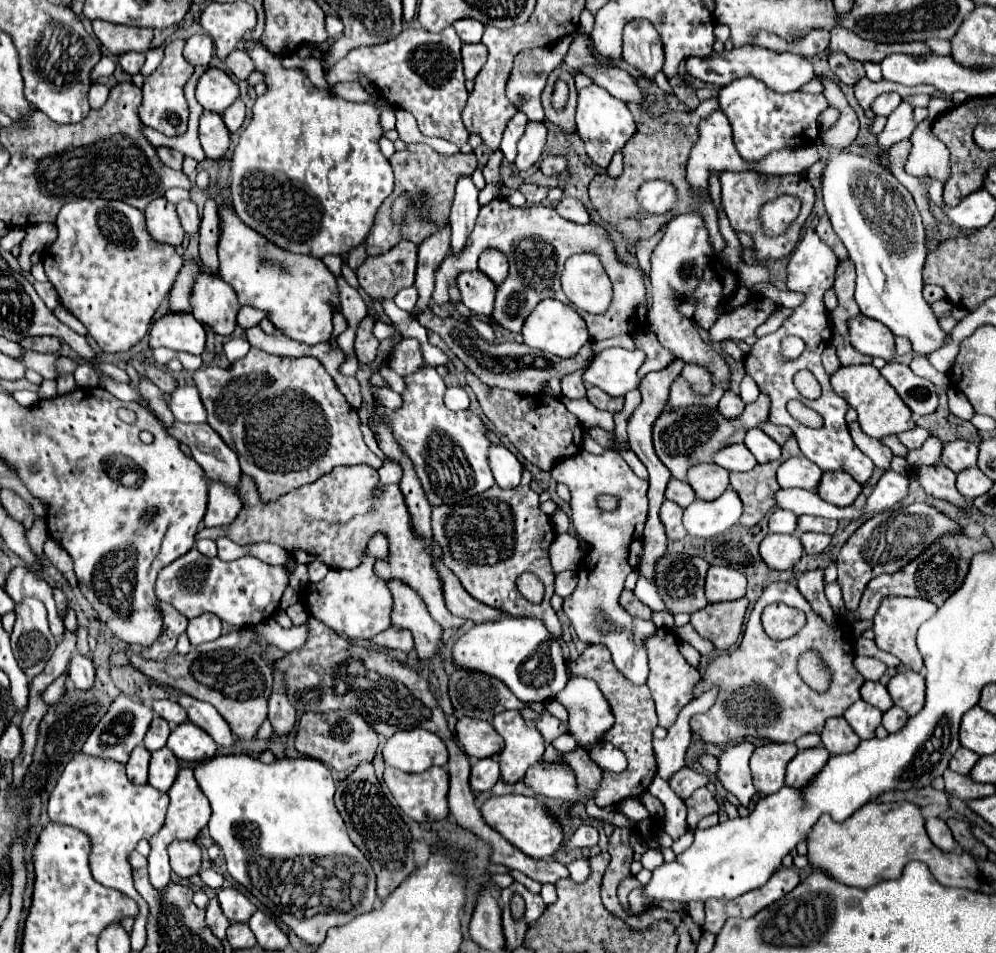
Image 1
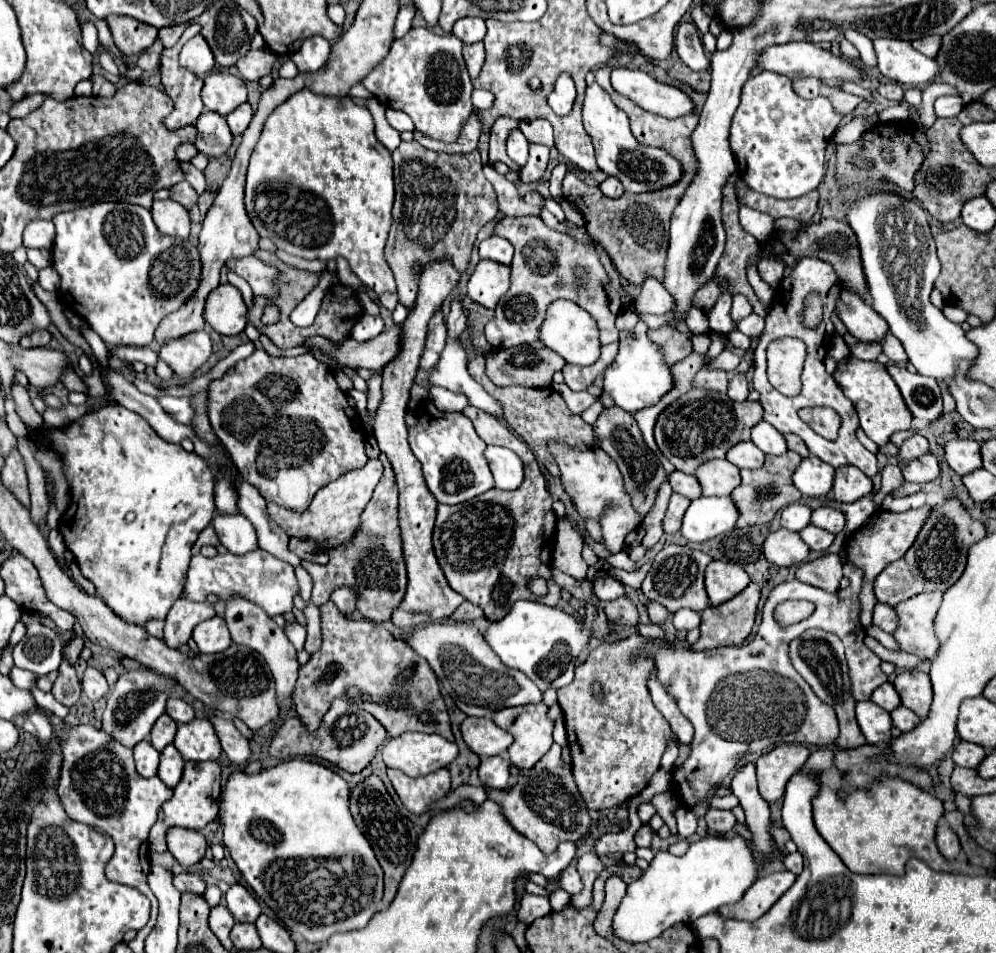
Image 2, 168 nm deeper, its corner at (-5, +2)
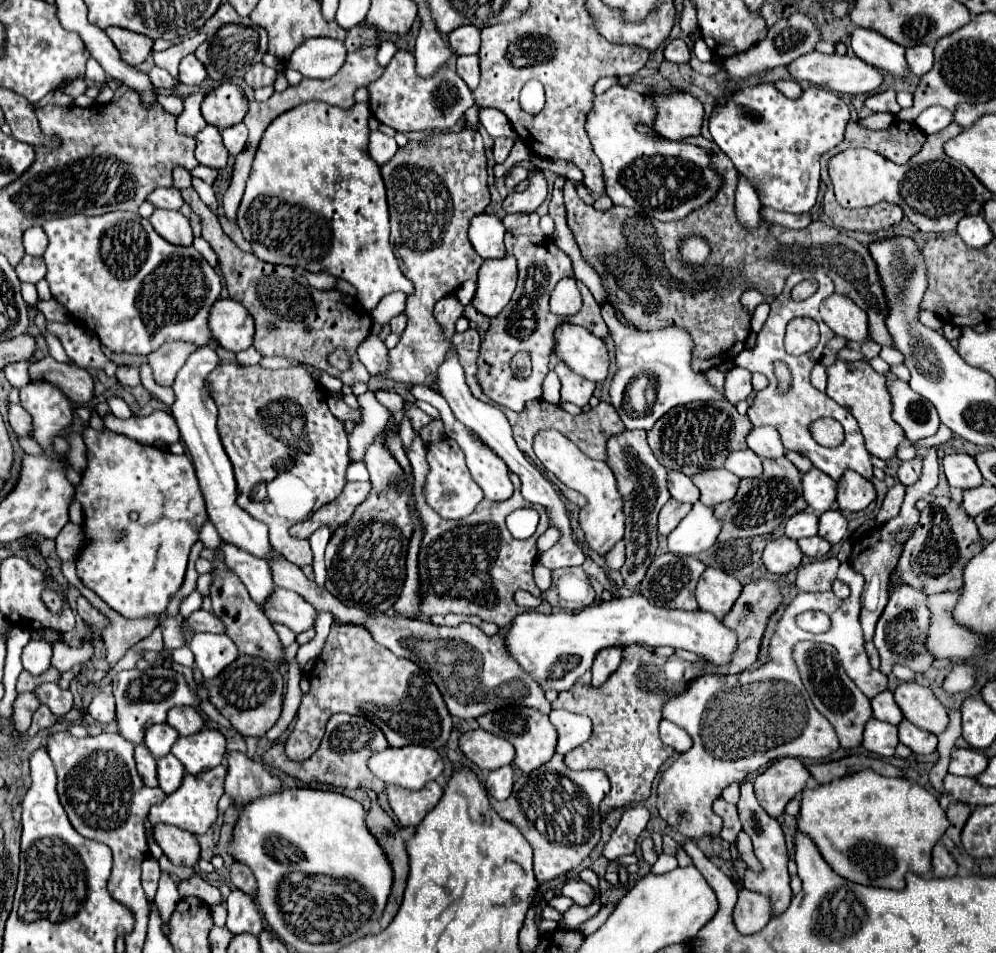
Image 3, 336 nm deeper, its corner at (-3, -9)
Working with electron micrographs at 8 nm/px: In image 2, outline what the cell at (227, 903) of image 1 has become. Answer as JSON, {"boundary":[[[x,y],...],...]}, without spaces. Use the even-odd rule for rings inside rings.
{"boundary":[[[234,884],[226,892],[226,906],[238,922],[256,922],[256,918],[262,913],[260,904],[240,884]]]}

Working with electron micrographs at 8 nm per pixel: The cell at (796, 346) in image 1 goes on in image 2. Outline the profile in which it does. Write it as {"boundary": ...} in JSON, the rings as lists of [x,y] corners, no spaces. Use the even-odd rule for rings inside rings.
{"boundary":[[[780,338],[768,346],[768,380],[786,394],[796,396],[800,392],[800,374],[806,358],[806,344],[798,338]]]}

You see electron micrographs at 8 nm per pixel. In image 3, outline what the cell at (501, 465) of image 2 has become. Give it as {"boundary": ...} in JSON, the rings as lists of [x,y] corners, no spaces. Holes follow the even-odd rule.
{"boundary":[[[423,385],[412,386],[410,392],[416,400],[428,401],[430,405],[434,405],[434,407],[440,411],[440,419],[442,419],[442,423],[444,423],[444,427],[446,427],[446,435],[448,435],[450,439],[454,439],[454,441],[460,445],[460,449],[464,451],[464,455],[466,455],[466,465],[468,465],[468,469],[470,469],[470,475],[472,475],[472,479],[478,483],[478,487],[484,491],[484,497],[490,499],[490,501],[506,501],[506,499],[512,495],[512,483],[510,483],[510,477],[508,477],[508,467],[506,467],[506,463],[504,463],[492,449],[488,449],[486,445],[482,445],[482,441],[476,439],[476,435],[474,435],[468,427],[464,427],[464,423],[456,421],[456,417],[452,415],[452,411],[450,411],[446,399],[444,399],[440,393],[434,393],[434,391],[430,391],[428,387],[424,387]]]}

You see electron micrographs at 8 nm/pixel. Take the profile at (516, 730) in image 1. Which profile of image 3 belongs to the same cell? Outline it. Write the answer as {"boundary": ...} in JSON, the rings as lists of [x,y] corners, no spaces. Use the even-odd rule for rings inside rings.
{"boundary":[[[512,705],[512,707],[502,707],[498,711],[492,713],[484,713],[478,717],[478,723],[484,731],[490,731],[498,737],[508,739],[514,749],[516,749],[516,759],[514,765],[520,767],[524,773],[534,771],[536,767],[544,765],[548,759],[552,759],[554,751],[556,751],[556,739],[558,733],[554,729],[554,725],[548,721],[548,715],[532,709],[532,707],[520,707],[520,705]]]}

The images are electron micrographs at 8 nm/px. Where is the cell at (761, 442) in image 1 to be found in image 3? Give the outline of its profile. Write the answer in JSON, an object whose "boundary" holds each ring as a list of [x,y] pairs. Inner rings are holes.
{"boundary":[[[754,427],[748,433],[748,447],[758,455],[766,459],[776,459],[784,455],[784,447],[780,441],[780,435],[774,427]]]}

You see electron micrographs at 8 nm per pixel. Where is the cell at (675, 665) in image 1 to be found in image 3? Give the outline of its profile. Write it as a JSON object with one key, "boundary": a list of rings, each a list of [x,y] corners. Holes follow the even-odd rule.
{"boundary":[[[662,719],[662,723],[660,723],[660,739],[664,745],[672,747],[678,753],[684,753],[692,747],[692,737],[682,727],[678,727],[666,719]]]}

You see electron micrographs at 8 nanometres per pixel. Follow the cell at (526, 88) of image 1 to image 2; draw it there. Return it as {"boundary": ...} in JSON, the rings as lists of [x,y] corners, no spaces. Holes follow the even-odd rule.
{"boundary":[[[522,120],[520,122],[520,130],[524,132],[524,136],[530,142],[538,142],[538,144],[546,144],[546,146],[554,146],[552,140],[552,126],[548,120]]]}

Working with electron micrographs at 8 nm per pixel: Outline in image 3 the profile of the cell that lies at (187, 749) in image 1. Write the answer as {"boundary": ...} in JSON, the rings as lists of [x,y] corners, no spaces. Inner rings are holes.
{"boundary":[[[202,729],[190,737],[178,737],[172,747],[188,773],[202,773],[222,763],[226,755],[226,737],[216,729]]]}

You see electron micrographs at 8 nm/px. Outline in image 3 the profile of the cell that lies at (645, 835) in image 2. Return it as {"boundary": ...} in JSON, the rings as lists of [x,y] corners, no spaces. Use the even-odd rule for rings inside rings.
{"boundary":[[[636,805],[636,807],[628,807],[624,813],[622,813],[622,819],[616,827],[616,831],[612,833],[610,841],[604,845],[602,849],[602,857],[608,859],[608,861],[614,861],[618,859],[620,855],[628,855],[628,853],[634,853],[634,847],[636,847],[636,839],[646,825],[650,821],[650,813],[646,807],[642,805]]]}

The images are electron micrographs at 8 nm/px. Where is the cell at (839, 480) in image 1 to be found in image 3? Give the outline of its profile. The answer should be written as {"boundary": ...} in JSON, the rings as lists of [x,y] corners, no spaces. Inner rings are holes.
{"boundary":[[[844,471],[838,481],[838,507],[840,511],[862,511],[876,499],[874,485],[854,471]]]}

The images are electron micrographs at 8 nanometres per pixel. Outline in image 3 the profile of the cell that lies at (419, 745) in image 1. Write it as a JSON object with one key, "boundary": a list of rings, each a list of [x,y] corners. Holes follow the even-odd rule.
{"boundary":[[[406,745],[400,749],[384,749],[368,759],[368,769],[384,783],[400,785],[404,789],[422,789],[428,781],[438,779],[444,771],[438,751]]]}

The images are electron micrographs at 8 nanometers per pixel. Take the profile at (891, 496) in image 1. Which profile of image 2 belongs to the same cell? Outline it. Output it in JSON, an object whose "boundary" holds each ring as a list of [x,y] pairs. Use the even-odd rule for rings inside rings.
{"boundary":[[[820,496],[818,500],[822,502],[822,506],[838,508],[838,510],[846,516],[846,528],[844,528],[844,532],[846,532],[848,536],[850,536],[850,534],[854,534],[856,530],[860,530],[862,526],[866,526],[866,524],[870,522],[872,514],[880,510],[880,506],[872,500],[872,496],[860,498],[858,502],[852,502],[852,504],[836,502],[832,496]]]}

